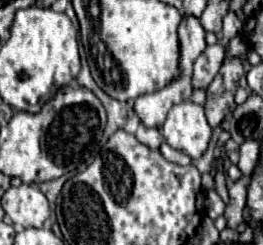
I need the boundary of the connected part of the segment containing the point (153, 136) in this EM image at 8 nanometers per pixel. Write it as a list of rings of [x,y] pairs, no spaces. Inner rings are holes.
[[[140,124],[135,136],[140,143],[152,149],[158,149],[163,142],[163,136],[157,128],[146,128],[143,124]]]

